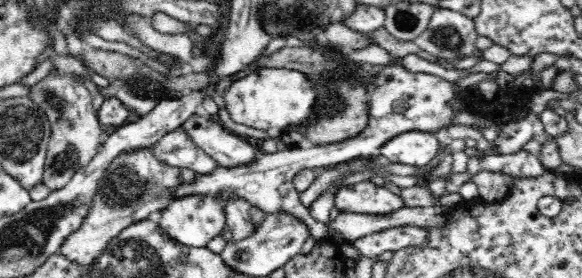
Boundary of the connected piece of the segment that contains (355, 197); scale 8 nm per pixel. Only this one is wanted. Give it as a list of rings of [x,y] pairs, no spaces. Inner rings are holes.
[[[363,177],[361,181],[337,190],[333,206],[341,212],[377,215],[397,211],[405,206],[405,202],[401,196],[384,186],[364,181]]]

